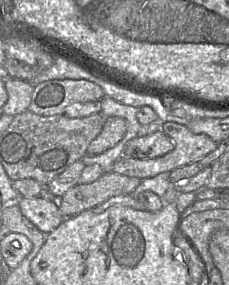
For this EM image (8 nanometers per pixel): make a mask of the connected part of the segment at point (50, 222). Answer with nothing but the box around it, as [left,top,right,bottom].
[17,197,65,235]

